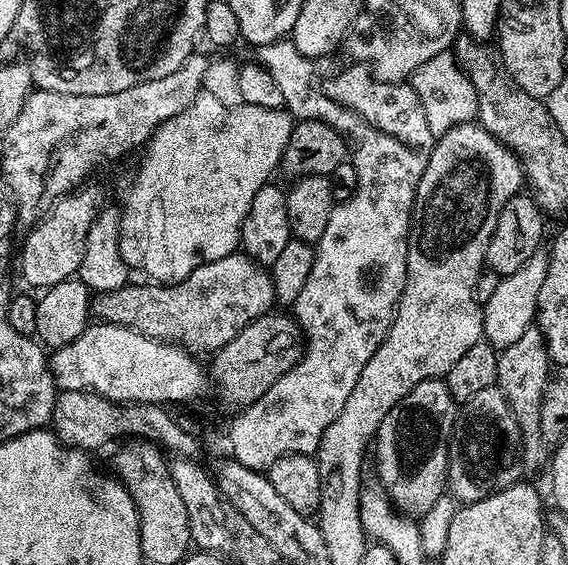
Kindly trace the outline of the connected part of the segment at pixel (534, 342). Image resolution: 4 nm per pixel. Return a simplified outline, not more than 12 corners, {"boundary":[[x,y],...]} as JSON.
{"boundary":[[541,329],[498,351],[496,387],[521,431],[524,471],[544,473],[551,361]]}

